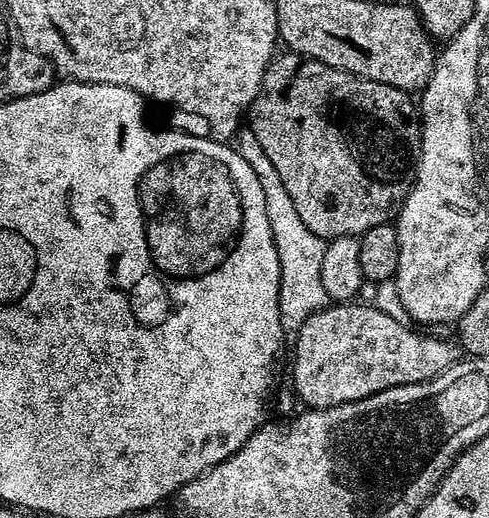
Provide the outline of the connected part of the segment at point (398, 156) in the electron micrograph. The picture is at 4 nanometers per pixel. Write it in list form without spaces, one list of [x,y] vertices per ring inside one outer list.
[[[286,51],[283,54],[283,57],[275,56],[269,67],[266,68],[266,74],[260,83],[260,91],[248,110],[248,127],[256,135],[256,139],[260,139],[260,147],[264,147],[264,155],[268,155],[268,159],[272,159],[272,167],[276,167],[276,175],[280,175],[280,183],[284,183],[284,191],[288,191],[288,195],[292,195],[292,203],[296,203],[296,211],[300,211],[300,219],[304,219],[308,231],[312,231],[324,239],[340,236],[361,238],[363,233],[367,233],[372,227],[387,224],[397,214],[414,183],[418,154],[422,152],[422,126],[414,123],[410,129],[409,141],[405,131],[402,130],[401,119],[390,117],[398,107],[397,99],[407,97],[407,90],[376,83],[374,80],[364,80],[351,73],[328,67],[310,57],[304,57],[301,53]]]

